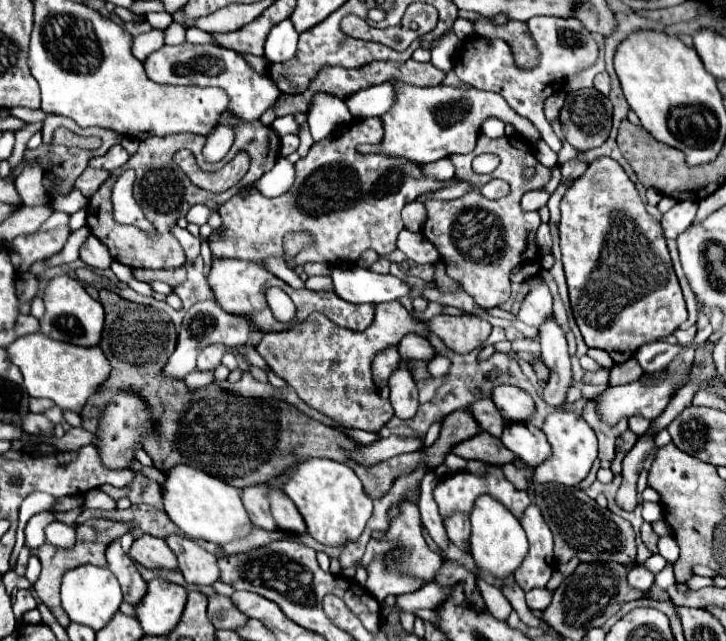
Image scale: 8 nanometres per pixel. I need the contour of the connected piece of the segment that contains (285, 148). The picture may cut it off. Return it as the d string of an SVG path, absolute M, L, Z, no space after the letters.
M285 135L281 137L281 157L297 151L299 147L299 135Z

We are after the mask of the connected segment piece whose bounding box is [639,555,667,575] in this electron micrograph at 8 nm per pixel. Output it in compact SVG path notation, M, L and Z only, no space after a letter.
M651 555L647 561L643 561L643 563L639 563L639 565L643 565L645 569L649 569L653 575L657 575L657 573L665 567L665 563L667 563L667 561L665 561L661 555Z

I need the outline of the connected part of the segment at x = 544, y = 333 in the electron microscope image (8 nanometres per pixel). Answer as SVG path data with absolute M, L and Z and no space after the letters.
M553 317L541 325L541 357L549 369L549 381L545 385L545 401L551 407L563 407L567 399L567 391L573 385L571 357L567 353L565 333L557 327Z

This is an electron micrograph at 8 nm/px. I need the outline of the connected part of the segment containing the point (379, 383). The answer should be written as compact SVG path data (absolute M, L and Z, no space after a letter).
M383 349L383 351L379 351L379 355L375 355L371 367L373 367L373 383L377 389L387 385L389 373L397 367L399 359L401 357L399 357L397 349Z

